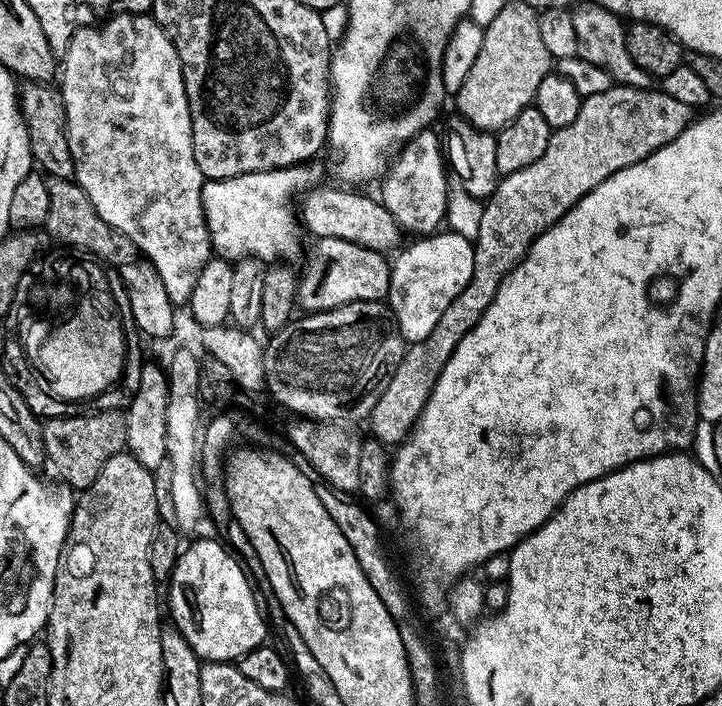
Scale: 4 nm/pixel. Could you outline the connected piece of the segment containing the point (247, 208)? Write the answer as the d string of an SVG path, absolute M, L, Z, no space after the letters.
M305 162L290 168L271 168L265 172L238 174L234 178L205 180L202 186L204 225L208 227L215 255L229 262L244 260L247 256L265 262L292 262L288 260L300 256L302 228L294 204L292 208L292 195L321 183L320 172L314 165Z

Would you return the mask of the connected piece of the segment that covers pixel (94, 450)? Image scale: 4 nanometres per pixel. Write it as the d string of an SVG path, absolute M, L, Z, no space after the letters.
M120 410L92 411L85 415L63 416L45 419L42 424L44 430L44 458L47 467L56 471L60 480L69 484L69 489L83 490L88 488L98 478L102 466L114 458L114 454L125 451L126 418Z

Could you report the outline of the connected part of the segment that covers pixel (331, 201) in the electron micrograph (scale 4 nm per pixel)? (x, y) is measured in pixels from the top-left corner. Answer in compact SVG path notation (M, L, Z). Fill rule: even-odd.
M317 187L311 193L313 196L301 208L300 205L298 208L303 227L307 231L309 228L313 232L313 237L325 236L326 238L346 239L383 254L391 253L401 247L402 229L396 223L394 214L390 214L390 210L386 210L386 206L379 199L373 198L371 200L370 197L363 196L360 193L363 191L360 190L324 187ZM343 190L348 192L343 192Z

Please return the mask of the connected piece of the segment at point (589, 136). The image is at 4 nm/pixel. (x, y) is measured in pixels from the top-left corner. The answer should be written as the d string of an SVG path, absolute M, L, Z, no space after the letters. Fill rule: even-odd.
M613 83L610 90L602 90L602 94L590 94L583 97L580 101L578 118L570 122L570 126L562 126L555 129L542 154L542 158L537 158L530 166L525 166L523 170L514 170L514 174L503 177L497 183L494 194L483 201L482 226L478 226L478 238L472 245L474 250L474 274L470 274L470 282L446 306L442 318L438 318L438 323L434 325L434 330L426 334L418 342L408 344L404 350L404 357L394 370L390 382L382 390L378 402L374 402L372 413L366 417L366 424L372 427L371 435L383 442L386 446L399 446L412 435L412 428L416 425L416 419L422 414L446 362L450 362L450 354L466 338L470 330L482 318L482 314L494 302L494 294L498 286L504 281L505 276L516 269L516 264L528 253L530 245L536 241L544 231L554 222L558 222L563 216L572 209L594 186L606 182L610 174L618 174L626 166L634 166L642 162L650 154L654 154L664 144L669 144L682 130L686 130L694 119L693 109L686 107L682 102L670 98L659 87L635 88L629 84Z

